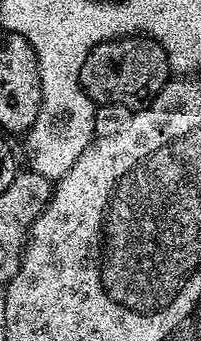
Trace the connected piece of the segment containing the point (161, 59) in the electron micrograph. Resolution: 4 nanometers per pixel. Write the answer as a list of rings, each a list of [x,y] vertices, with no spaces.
[[[128,33],[123,37],[108,37],[92,52],[83,56],[80,64],[81,88],[93,99],[93,104],[113,103],[139,109],[165,87],[170,78],[168,58],[153,39],[144,33]]]

